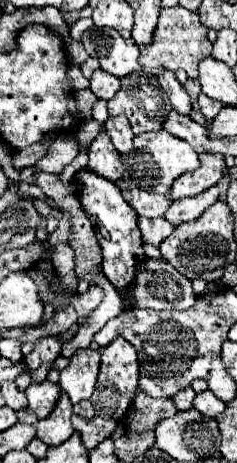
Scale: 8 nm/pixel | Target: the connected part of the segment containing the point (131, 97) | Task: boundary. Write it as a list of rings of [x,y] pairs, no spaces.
[[[139,72],[139,74],[129,74],[129,76],[121,78],[121,90],[115,94],[115,98],[111,98],[107,102],[107,110],[109,110],[109,116],[123,114],[129,120],[133,132],[141,134],[141,132],[163,130],[163,122],[165,122],[167,114],[173,110],[173,106],[171,106],[171,100],[167,98],[167,94],[163,94],[163,90],[157,82],[157,76]]]

